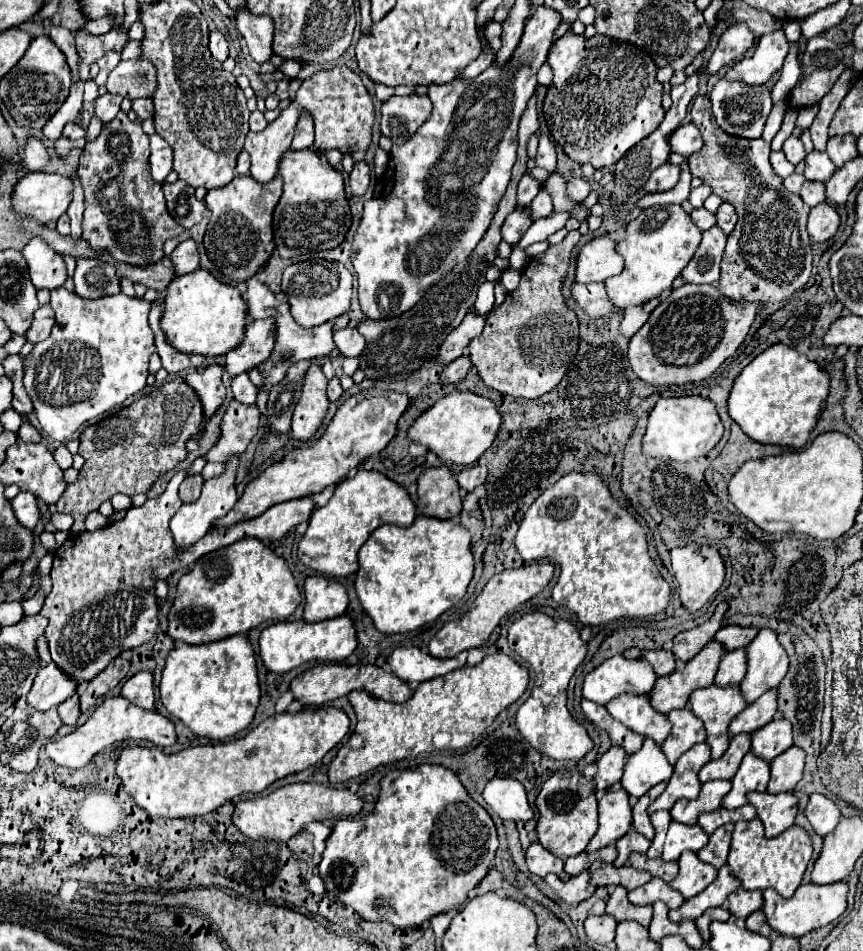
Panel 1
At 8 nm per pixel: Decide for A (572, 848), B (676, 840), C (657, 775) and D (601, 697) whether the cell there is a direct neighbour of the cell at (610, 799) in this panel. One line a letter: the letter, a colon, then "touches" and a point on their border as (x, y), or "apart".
A: touches (597, 826)
B: apart
C: touches (625, 791)
D: apart

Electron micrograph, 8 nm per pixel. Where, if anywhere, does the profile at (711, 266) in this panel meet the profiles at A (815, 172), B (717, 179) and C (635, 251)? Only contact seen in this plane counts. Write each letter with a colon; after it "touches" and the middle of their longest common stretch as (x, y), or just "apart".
A: apart
B: touches (721, 259)
C: touches (693, 254)

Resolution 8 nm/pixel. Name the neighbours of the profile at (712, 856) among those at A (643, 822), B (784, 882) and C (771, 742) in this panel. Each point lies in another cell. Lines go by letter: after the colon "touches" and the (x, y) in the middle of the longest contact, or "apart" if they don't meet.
A: apart
B: touches (730, 843)
C: apart

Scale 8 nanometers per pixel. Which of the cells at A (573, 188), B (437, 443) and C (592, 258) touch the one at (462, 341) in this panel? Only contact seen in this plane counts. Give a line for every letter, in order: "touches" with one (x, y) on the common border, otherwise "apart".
A: apart
B: apart
C: apart

